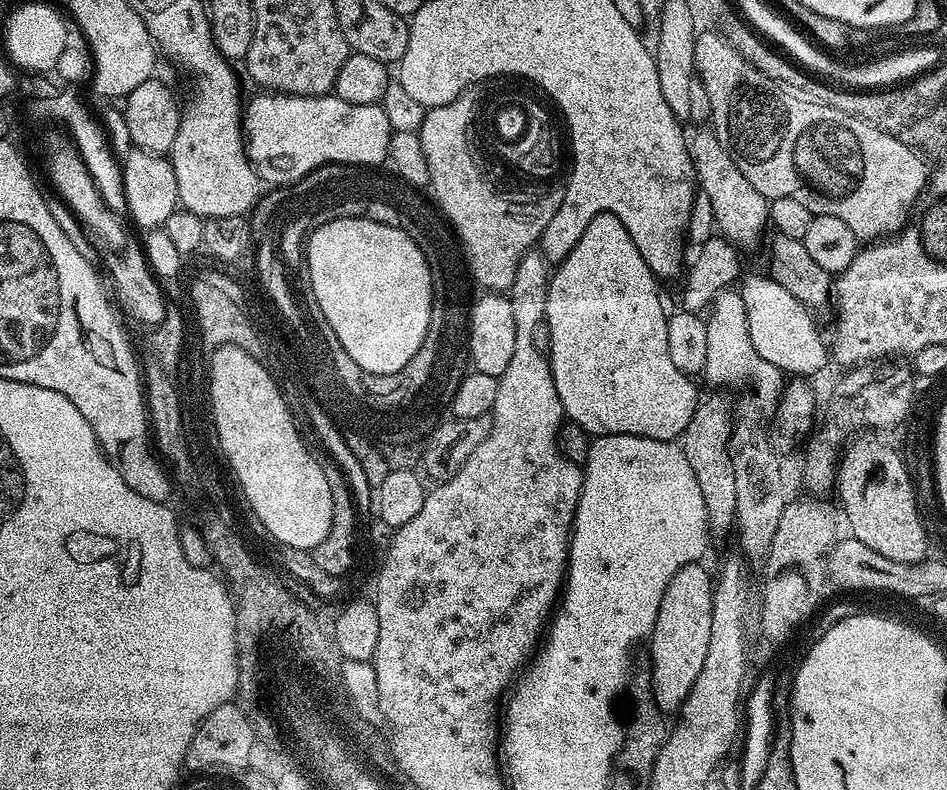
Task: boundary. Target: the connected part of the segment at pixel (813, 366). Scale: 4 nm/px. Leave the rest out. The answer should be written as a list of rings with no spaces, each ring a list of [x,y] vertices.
[[[762,272],[752,274],[744,280],[742,278],[741,284],[740,293],[746,306],[751,345],[764,361],[793,377],[811,378],[827,369],[829,347],[825,339],[823,342],[811,311],[790,290],[783,289],[771,276]]]

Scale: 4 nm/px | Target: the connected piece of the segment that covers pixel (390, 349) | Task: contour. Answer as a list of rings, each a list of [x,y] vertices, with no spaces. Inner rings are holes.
[[[342,217],[316,228],[306,241],[306,265],[314,298],[333,327],[338,341],[363,370],[392,375],[410,362],[412,348],[420,345],[422,325],[427,324],[428,285],[431,272],[422,250],[402,229],[376,221]]]

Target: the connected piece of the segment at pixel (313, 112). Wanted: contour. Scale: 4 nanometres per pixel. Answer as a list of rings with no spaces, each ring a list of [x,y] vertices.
[[[261,91],[242,108],[244,151],[261,181],[268,186],[298,183],[324,164],[361,160],[366,166],[387,161],[392,137],[390,118],[380,104],[348,104],[334,94],[290,96]]]

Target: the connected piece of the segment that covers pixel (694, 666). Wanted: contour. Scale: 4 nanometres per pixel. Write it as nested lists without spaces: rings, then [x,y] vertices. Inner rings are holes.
[[[703,563],[687,564],[666,586],[662,606],[658,606],[658,618],[650,637],[652,644],[652,689],[650,695],[661,713],[679,713],[698,674],[702,674],[702,662],[706,662],[706,649],[710,646],[710,622],[712,621],[713,573],[704,569]]]

